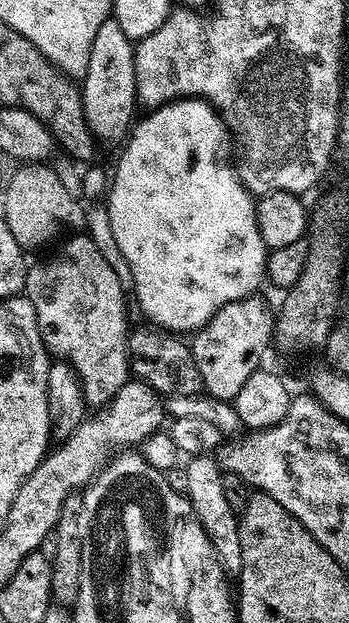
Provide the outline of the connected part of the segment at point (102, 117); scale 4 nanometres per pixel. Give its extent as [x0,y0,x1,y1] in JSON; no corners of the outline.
[81,17,137,144]

